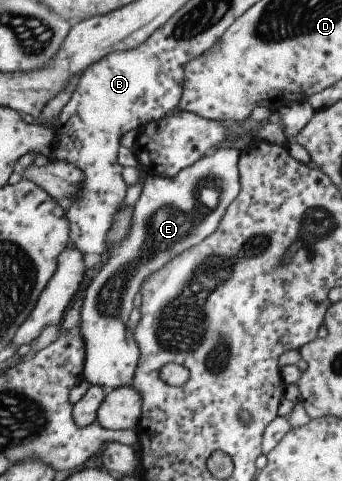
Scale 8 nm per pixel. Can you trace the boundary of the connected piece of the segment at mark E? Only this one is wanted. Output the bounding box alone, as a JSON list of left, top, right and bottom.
[79,144,241,389]

